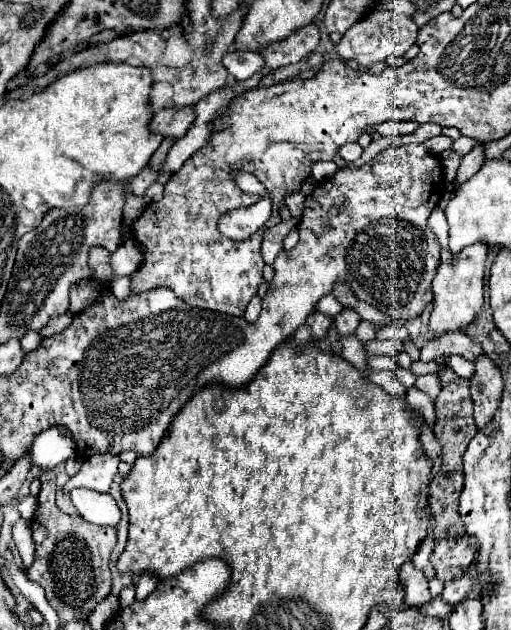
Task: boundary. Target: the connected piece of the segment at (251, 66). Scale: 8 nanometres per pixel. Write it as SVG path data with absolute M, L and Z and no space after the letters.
M231 51L231 53L225 53L221 63L239 81L251 77L255 71L259 71L259 67L263 67L263 59L255 51L253 53L251 51Z

